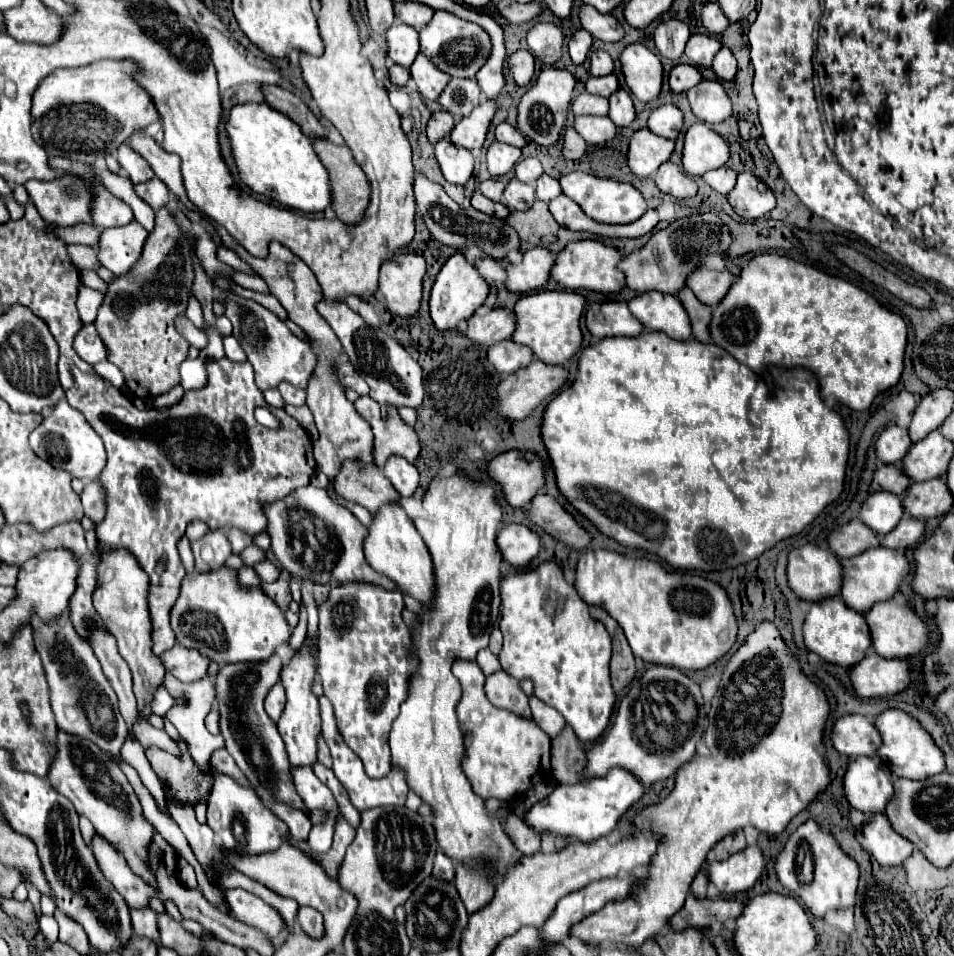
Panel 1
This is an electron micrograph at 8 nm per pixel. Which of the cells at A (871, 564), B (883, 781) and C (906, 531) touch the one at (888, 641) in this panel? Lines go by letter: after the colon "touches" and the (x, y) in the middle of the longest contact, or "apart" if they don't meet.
A: touches (877, 602)
B: apart
C: apart

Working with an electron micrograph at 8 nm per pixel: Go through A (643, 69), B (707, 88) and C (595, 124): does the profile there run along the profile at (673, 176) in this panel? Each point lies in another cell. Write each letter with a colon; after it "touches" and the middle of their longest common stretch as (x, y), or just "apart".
A: apart
B: apart
C: apart

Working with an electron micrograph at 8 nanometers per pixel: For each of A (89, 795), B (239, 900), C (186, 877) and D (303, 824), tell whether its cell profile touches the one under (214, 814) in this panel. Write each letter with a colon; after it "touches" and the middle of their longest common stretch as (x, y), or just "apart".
A: apart
B: apart
C: apart
D: touches (280, 819)

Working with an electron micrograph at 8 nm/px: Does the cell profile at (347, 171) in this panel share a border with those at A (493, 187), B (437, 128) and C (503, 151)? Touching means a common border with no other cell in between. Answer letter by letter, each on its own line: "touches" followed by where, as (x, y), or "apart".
A: apart
B: apart
C: apart

